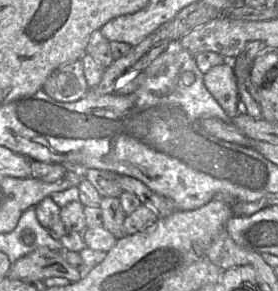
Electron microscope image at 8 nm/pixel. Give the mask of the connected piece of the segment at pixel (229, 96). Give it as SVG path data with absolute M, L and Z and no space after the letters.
M225 62L204 75L204 84L230 118L240 112L239 91L233 66Z

